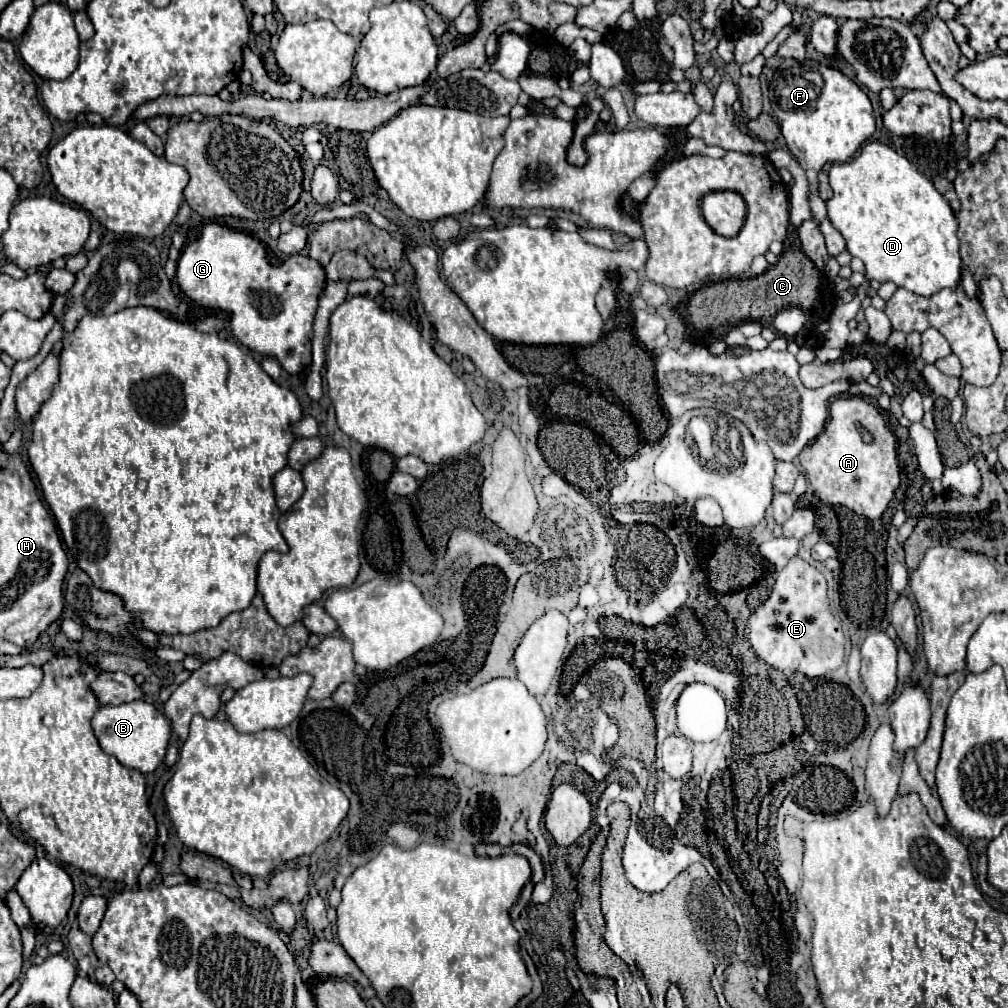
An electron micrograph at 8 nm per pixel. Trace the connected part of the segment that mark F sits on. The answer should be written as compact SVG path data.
M784 59L782 65L776 69L774 77L770 79L770 105L772 105L772 113L780 123L780 129L790 153L806 171L806 177L810 183L810 205L812 205L814 221L820 223L826 217L826 205L816 193L816 185L818 185L816 175L826 163L848 161L856 153L856 149L876 131L876 117L872 111L872 103L866 97L866 93L838 69L832 69L830 65L812 61L812 59L804 59L804 61Z

